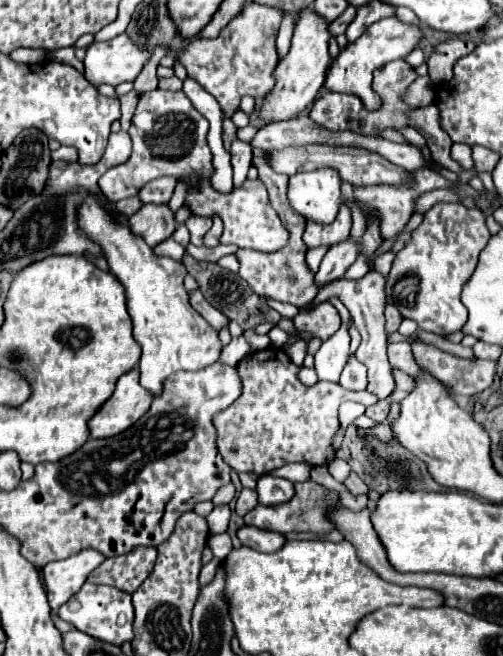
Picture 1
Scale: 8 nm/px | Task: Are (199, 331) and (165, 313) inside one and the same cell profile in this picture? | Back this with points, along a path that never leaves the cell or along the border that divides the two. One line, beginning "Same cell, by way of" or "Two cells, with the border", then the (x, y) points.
Same cell, by way of (180, 330)

